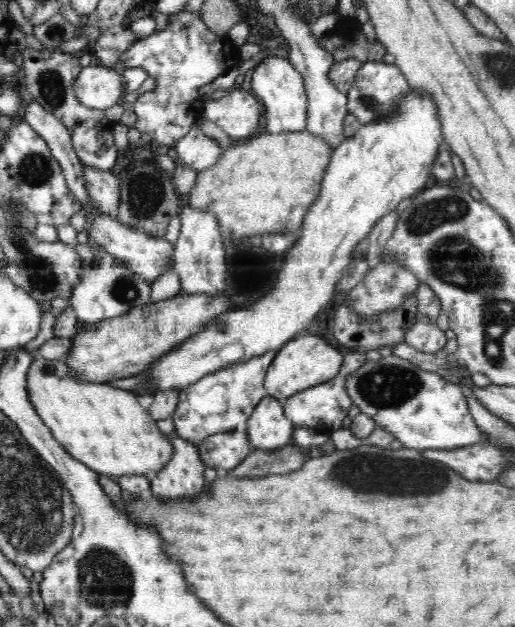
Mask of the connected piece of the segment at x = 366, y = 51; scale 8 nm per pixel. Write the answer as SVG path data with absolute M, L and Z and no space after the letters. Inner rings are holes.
M339 16L335 34L344 41L344 44L332 53L336 62L349 58L358 59L362 63L383 60L387 53L385 46L379 41L369 42L361 26L356 17L347 19Z

